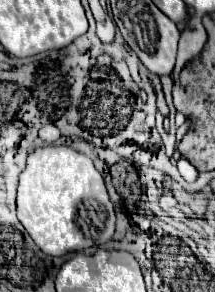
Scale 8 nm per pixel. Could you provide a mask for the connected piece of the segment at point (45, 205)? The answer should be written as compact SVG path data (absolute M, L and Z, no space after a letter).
M43 146L29 154L27 166L19 176L17 188L17 218L29 232L33 242L49 256L65 256L69 252L101 246L113 238L115 232L115 210L109 200L103 176L93 166L91 158L69 148L69 146Z

